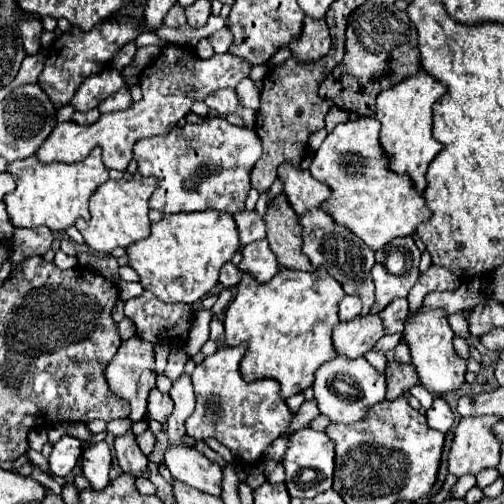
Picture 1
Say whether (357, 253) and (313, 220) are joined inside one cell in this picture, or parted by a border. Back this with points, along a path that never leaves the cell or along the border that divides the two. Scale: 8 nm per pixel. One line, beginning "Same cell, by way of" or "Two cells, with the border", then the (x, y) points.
Same cell, by way of (338, 238)

